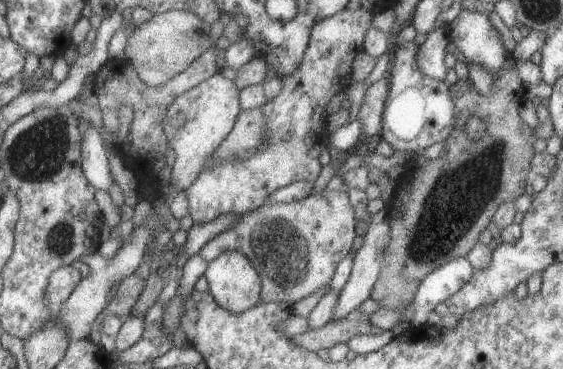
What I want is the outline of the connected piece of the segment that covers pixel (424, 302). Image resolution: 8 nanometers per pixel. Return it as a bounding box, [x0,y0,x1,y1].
[409,256,473,326]

